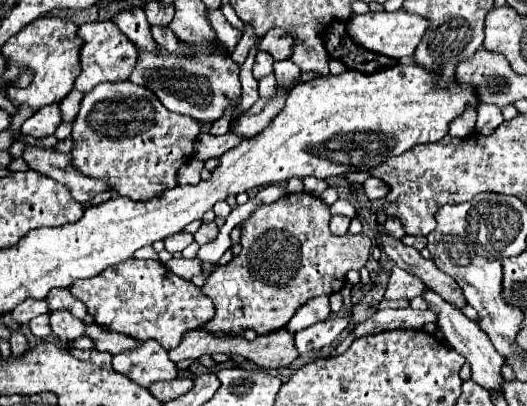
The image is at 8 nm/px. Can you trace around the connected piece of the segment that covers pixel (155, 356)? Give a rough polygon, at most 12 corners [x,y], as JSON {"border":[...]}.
{"border":[[156,340],[116,354],[116,372],[144,388],[174,380],[176,364]]}

